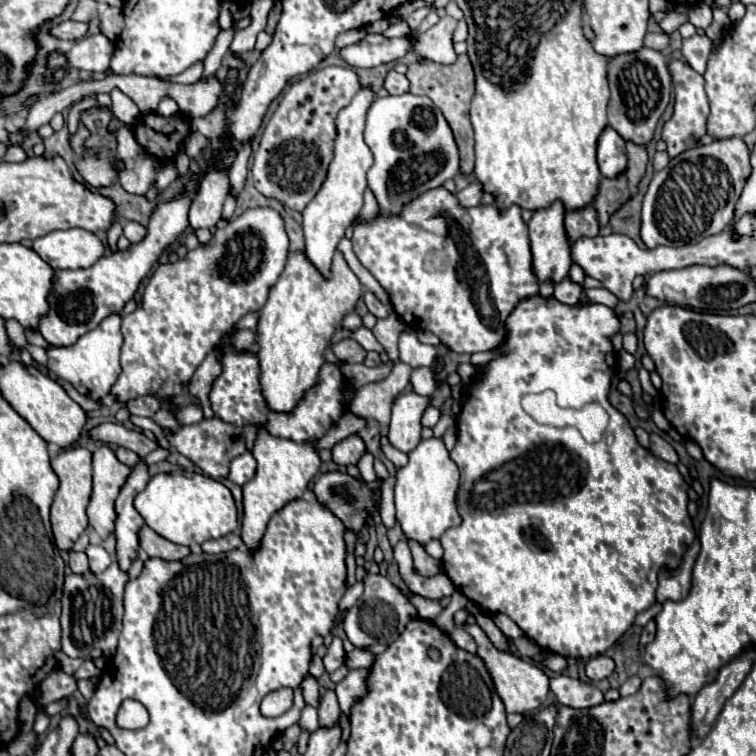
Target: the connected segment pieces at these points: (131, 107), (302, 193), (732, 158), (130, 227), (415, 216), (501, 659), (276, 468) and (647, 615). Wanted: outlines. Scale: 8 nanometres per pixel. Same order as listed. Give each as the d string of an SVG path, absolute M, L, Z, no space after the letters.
M117 88L111 92L111 100L113 100L111 106L115 110L117 119L124 124L132 126L140 115L137 105L127 95L123 94L121 90L117 90Z
M329 66L311 72L285 90L255 154L253 180L261 194L277 198L291 210L303 212L305 204L309 204L321 188L329 160L333 158L333 136L337 134L333 120L337 112L353 100L357 88L361 88L359 76L351 68Z
M741 138L715 140L707 146L695 146L655 172L643 200L641 238L647 248L695 244L705 236L725 230L733 222L735 204L751 174L749 148Z
M127 222L127 224L123 226L123 234L127 236L127 240L129 240L131 244L137 244L137 242L141 242L141 240L145 238L147 230L145 230L141 224L137 224L137 222Z
M439 186L407 202L399 216L383 216L379 212L371 222L355 218L351 242L359 262L389 294L393 310L399 318L415 330L433 332L441 344L457 354L487 352L497 348L497 344L505 340L505 320L517 306L517 300L539 292L539 282L533 274L527 224L523 222L521 208L517 204L505 210L497 204L463 208L455 194Z
M463 624L461 628L465 628L475 638L475 642L477 642L477 656L481 656L485 660L485 666L489 668L489 674L493 676L497 694L501 696L507 712L525 714L525 712L537 710L547 700L547 694L549 694L549 676L541 668L537 668L535 664L529 664L529 662L521 660L519 656L515 656L511 652L497 650L477 624Z
M259 428L253 456L257 460L257 474L253 480L249 480L243 486L243 530L241 538L247 548L257 550L257 544L261 542L261 536L265 532L267 522L271 516L281 510L289 500L303 496L307 490L307 484L317 474L321 460L319 454L313 448L313 442L307 444L295 444L291 440L269 436L265 428Z
M655 602L648 610L639 613L635 619L635 624L644 627L650 620L661 611L662 604Z

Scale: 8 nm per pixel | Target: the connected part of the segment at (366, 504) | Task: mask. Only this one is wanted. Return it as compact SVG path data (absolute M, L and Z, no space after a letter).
M327 472L315 482L315 496L353 532L365 526L365 516L373 514L373 484L359 484L343 472Z

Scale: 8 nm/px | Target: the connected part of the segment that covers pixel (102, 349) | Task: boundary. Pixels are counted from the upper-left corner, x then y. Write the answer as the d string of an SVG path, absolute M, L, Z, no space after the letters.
M111 314L105 320L101 320L101 324L97 328L83 334L71 346L53 346L53 344L49 344L45 348L45 352L47 352L47 368L53 374L57 374L59 378L71 382L73 388L79 394L83 394L83 396L87 396L91 400L103 398L103 382L115 382L117 376L121 374L119 354L121 354L121 346L123 346L123 336L121 336L119 326L121 326L121 316Z

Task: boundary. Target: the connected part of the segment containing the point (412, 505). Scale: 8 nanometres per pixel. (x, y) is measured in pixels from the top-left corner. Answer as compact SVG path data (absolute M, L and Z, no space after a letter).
M435 436L429 438L429 440L421 440L407 456L409 456L409 462L407 462L407 466L397 470L397 482L395 482L397 522L403 528L405 536L417 540L419 544L427 544L433 538L441 538L441 532L445 532L447 528L461 524L461 518L459 518L457 506L455 506L455 494L457 494L457 488L459 488L459 468L451 460L443 440L435 438Z

